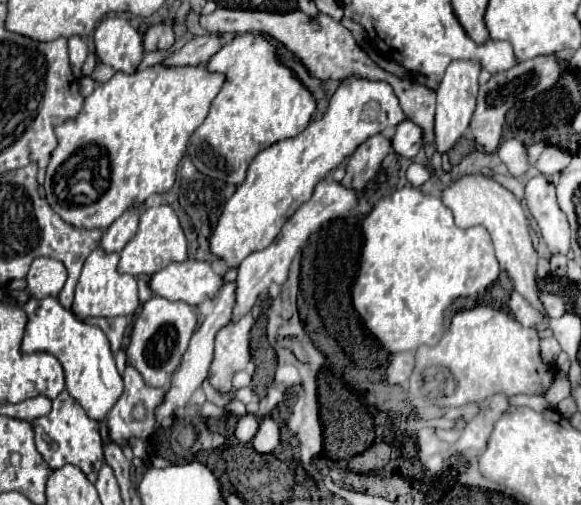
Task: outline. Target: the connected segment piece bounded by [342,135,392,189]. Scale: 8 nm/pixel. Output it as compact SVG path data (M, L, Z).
M374 135L368 141L364 141L350 155L342 185L352 189L364 189L368 181L372 181L372 177L380 171L380 163L390 153L390 149L390 139L386 139L384 135Z

